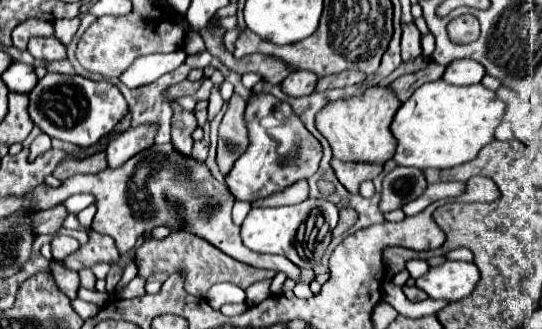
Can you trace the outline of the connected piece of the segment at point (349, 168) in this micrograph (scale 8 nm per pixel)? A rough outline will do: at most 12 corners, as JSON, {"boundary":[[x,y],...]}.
{"boundary":[[342,162],[332,168],[348,192],[358,194],[364,180],[374,180],[382,164]]}

